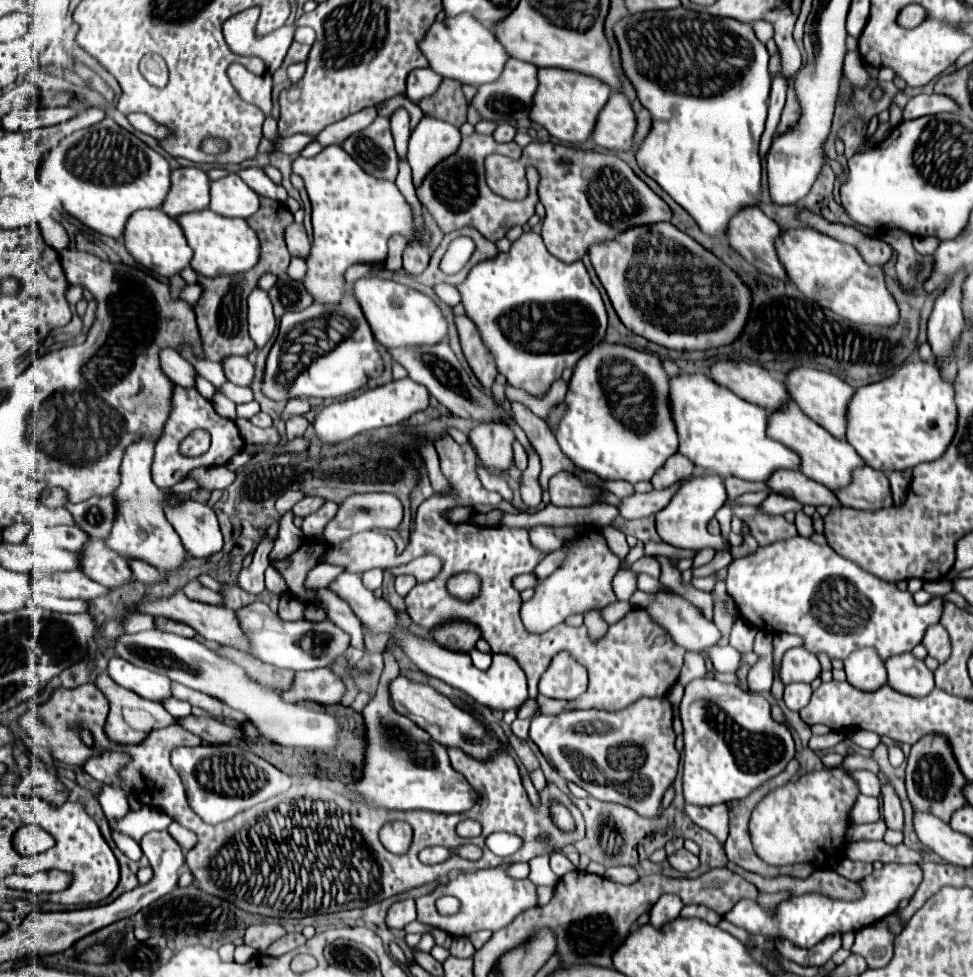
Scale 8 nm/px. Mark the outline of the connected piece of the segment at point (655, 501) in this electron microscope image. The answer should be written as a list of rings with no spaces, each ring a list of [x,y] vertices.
[[[677,482],[669,488],[663,488],[663,490],[653,490],[653,492],[647,492],[647,494],[633,494],[625,500],[621,500],[619,504],[619,512],[623,518],[643,518],[643,516],[653,516],[657,514],[659,510],[663,510],[671,498],[675,496],[675,492],[681,488],[683,482]]]

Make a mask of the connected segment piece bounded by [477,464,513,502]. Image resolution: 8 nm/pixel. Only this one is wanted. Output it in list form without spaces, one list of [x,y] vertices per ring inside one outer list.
[[[477,464],[477,476],[479,476],[479,480],[481,480],[483,488],[487,488],[487,490],[493,490],[493,492],[499,492],[499,494],[503,496],[503,500],[511,502],[511,498],[513,498],[513,492],[509,490],[509,486],[505,484],[505,480],[503,480],[501,476],[497,476],[497,474],[489,472],[489,470],[487,470],[487,468],[483,468],[481,464]]]

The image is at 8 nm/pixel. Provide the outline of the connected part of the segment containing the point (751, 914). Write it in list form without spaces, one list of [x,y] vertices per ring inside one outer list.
[[[885,864],[881,870],[873,870],[867,880],[861,882],[865,896],[861,900],[845,902],[845,900],[831,900],[827,896],[819,894],[807,894],[807,896],[793,896],[787,902],[779,904],[773,916],[769,916],[755,900],[739,900],[731,912],[727,912],[723,918],[729,920],[731,924],[745,928],[747,932],[753,934],[763,934],[763,936],[785,936],[791,940],[795,946],[801,948],[811,948],[819,944],[823,938],[831,934],[845,934],[845,932],[857,932],[865,926],[871,926],[885,916],[897,912],[897,904],[905,898],[913,898],[915,890],[919,888],[923,880],[923,870],[919,864]]]

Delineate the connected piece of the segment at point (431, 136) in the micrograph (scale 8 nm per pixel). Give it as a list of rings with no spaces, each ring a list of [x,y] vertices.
[[[425,116],[409,138],[407,160],[413,170],[413,184],[421,184],[439,162],[457,152],[459,144],[461,132],[457,126]]]

